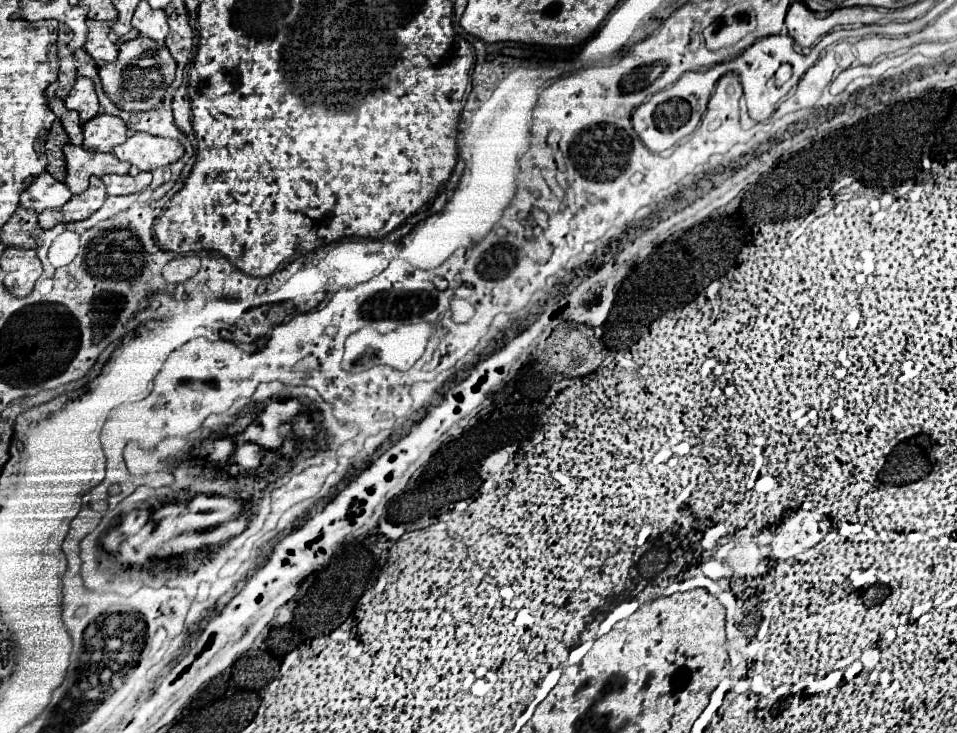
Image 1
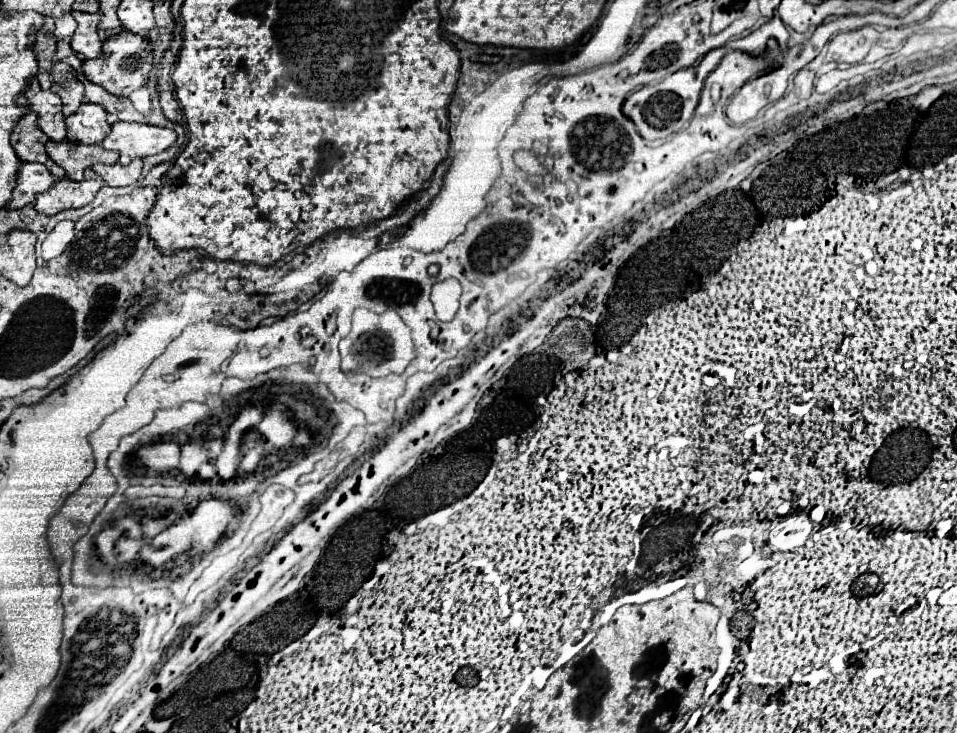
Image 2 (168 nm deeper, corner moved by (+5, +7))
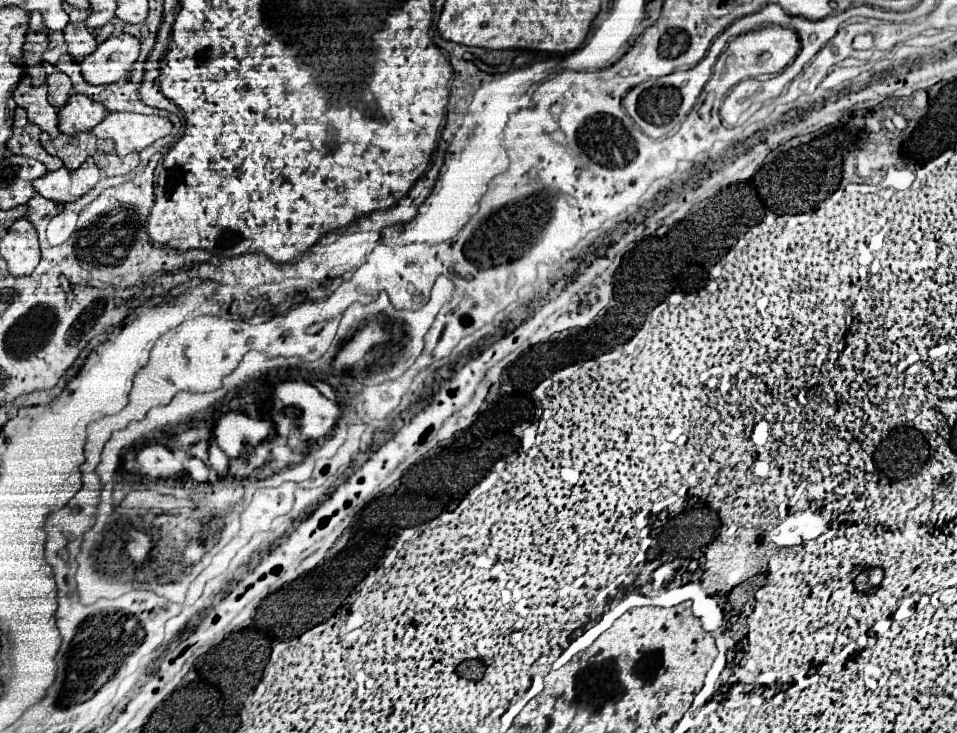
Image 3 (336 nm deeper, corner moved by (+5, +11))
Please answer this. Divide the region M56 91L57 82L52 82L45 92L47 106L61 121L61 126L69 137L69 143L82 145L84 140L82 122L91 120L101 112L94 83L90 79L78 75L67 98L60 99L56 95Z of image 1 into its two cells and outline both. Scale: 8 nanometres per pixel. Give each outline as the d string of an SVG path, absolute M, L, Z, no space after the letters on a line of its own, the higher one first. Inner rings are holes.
M81 75L74 80L73 88L64 101L67 109L79 112L81 122L87 122L101 112L93 81Z
M52 82L45 92L47 106L49 106L51 112L54 112L55 117L61 121L61 126L69 137L69 143L82 145L84 137L79 112L67 109L64 99L60 99L56 95L56 91L57 82Z

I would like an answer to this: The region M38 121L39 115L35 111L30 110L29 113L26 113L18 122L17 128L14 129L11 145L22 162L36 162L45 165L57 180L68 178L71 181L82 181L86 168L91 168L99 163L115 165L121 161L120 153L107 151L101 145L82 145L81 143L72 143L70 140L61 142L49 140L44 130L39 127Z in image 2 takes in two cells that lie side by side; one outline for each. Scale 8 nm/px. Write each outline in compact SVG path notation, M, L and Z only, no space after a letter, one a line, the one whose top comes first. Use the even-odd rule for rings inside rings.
M29 111L18 122L11 136L11 145L22 162L36 162L45 165L48 171L59 180L65 178L65 172L50 159L46 153L46 142L49 138L38 124L39 115L35 111Z
M49 140L45 145L50 159L65 172L65 178L82 181L84 170L103 163L115 165L121 161L120 153L107 151L101 145L82 145L70 140L55 142Z

